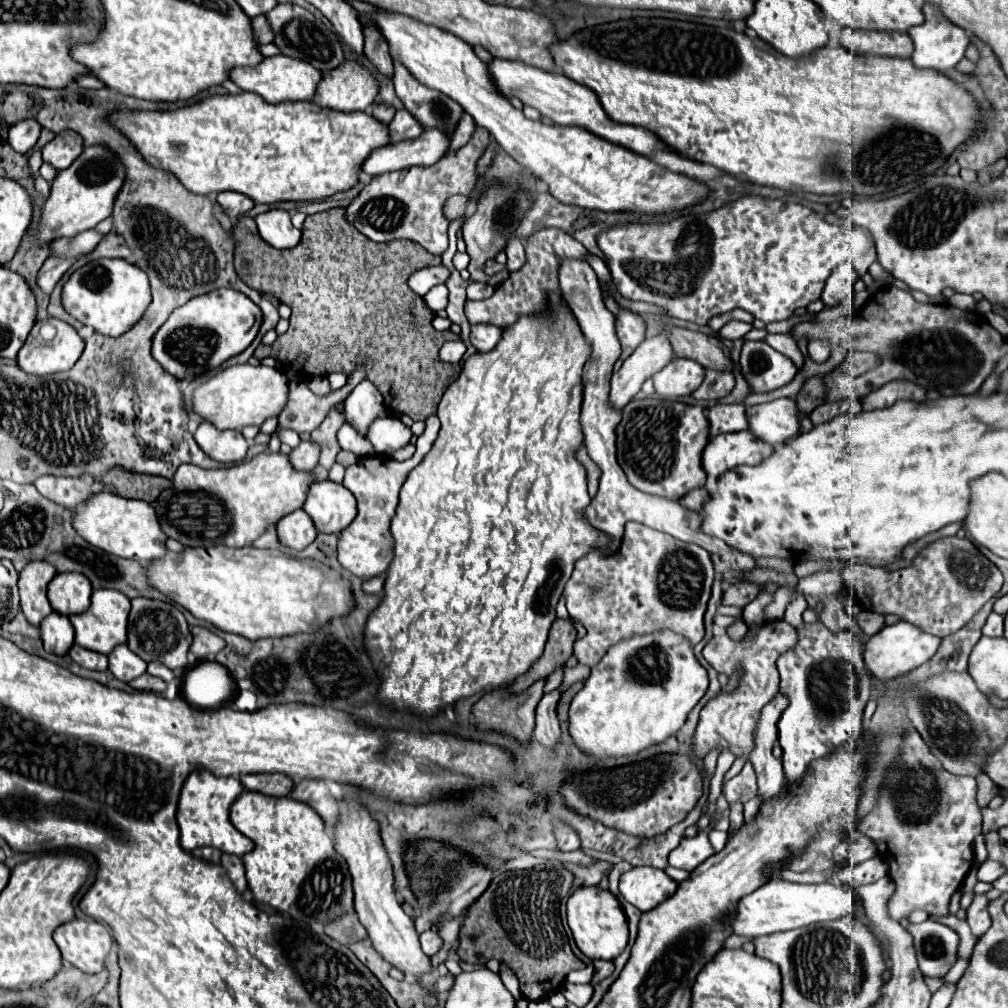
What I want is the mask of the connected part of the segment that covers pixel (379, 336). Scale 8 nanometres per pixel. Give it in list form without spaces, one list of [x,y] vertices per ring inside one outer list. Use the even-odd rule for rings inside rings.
[[[334,207],[316,215],[308,215],[304,221],[304,237],[294,249],[288,249],[288,261],[284,259],[284,251],[274,249],[260,239],[252,217],[242,215],[234,225],[234,237],[238,243],[234,251],[234,267],[240,279],[256,291],[272,293],[280,303],[286,303],[292,309],[288,331],[272,345],[260,345],[254,351],[254,357],[274,357],[276,361],[294,365],[298,355],[304,353],[306,359],[300,371],[306,377],[326,377],[334,371],[344,371],[350,375],[360,361],[366,361],[366,379],[378,387],[384,397],[384,405],[392,413],[408,415],[414,421],[426,421],[430,415],[436,415],[444,391],[460,375],[460,365],[442,363],[438,357],[440,347],[446,341],[458,341],[460,335],[454,335],[452,331],[434,331],[434,311],[426,307],[422,297],[414,295],[406,287],[406,279],[410,273],[414,273],[414,269],[418,271],[426,265],[440,265],[440,257],[422,251],[418,243],[406,239],[372,243],[346,221],[344,213],[346,211],[342,207]]]

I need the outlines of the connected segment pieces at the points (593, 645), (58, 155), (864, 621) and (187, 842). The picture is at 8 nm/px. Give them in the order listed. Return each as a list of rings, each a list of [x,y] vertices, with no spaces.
[[[636,521],[626,523],[626,531],[624,531],[624,537],[622,537],[620,549],[618,549],[614,555],[610,555],[610,557],[602,557],[602,553],[596,553],[594,549],[588,551],[584,557],[580,557],[580,559],[574,563],[574,573],[572,573],[570,581],[566,583],[564,599],[566,599],[568,613],[570,613],[572,619],[578,619],[578,621],[586,627],[586,635],[574,643],[574,655],[576,655],[576,659],[578,659],[578,663],[588,665],[588,667],[596,667],[596,665],[600,663],[600,659],[606,655],[606,651],[608,651],[610,647],[614,647],[616,643],[626,641],[626,639],[630,639],[630,637],[634,637],[634,635],[650,635],[650,633],[656,633],[656,631],[662,631],[662,629],[670,629],[670,631],[674,631],[674,633],[678,633],[678,635],[684,635],[684,637],[690,641],[690,645],[694,647],[694,645],[704,637],[704,621],[702,621],[702,619],[704,619],[706,603],[708,603],[708,599],[710,599],[712,581],[714,581],[714,565],[712,565],[710,553],[708,553],[706,549],[702,549],[702,547],[698,547],[698,545],[694,545],[694,543],[682,543],[682,541],[674,539],[672,535],[666,535],[666,533],[662,533],[662,531],[656,531],[656,529],[646,527],[646,525],[642,525],[642,523],[636,523]]]
[[[74,131],[56,135],[48,145],[42,147],[42,161],[50,163],[56,171],[72,165],[72,161],[82,153],[82,139]]]
[[[862,611],[862,613],[860,613],[860,629],[862,629],[868,637],[876,635],[882,627],[884,627],[884,615],[874,613],[874,611]]]
[[[196,769],[188,775],[188,779],[182,785],[180,801],[178,801],[178,825],[180,825],[180,845],[184,851],[192,851],[198,847],[216,847],[222,853],[232,855],[244,855],[252,851],[254,841],[242,835],[228,817],[230,805],[234,799],[244,791],[242,783],[236,777],[216,777],[206,769]]]

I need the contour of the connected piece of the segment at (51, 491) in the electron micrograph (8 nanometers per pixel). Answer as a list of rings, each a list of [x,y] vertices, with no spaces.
[[[90,475],[86,479],[70,479],[70,477],[38,477],[32,485],[50,501],[66,507],[66,509],[76,509],[80,507],[88,495],[92,493],[92,483]]]

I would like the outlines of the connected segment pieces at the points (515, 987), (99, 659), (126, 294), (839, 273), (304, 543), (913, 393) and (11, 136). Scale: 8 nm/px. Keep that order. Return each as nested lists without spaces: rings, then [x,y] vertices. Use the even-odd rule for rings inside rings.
[[[501,963],[499,975],[502,982],[513,995],[513,997],[516,1000],[519,1000],[522,996],[520,992],[519,981],[515,973],[506,964]]]
[[[74,645],[68,655],[72,657],[72,661],[76,661],[78,665],[82,665],[86,669],[94,669],[94,671],[106,671],[108,669],[108,657],[106,655],[88,651],[80,645]]]
[[[96,259],[76,269],[62,289],[64,309],[98,333],[118,337],[126,333],[146,311],[150,303],[148,275],[124,259]]]
[[[844,263],[844,265],[836,267],[832,271],[832,275],[828,277],[824,293],[822,293],[820,299],[828,307],[834,307],[834,305],[838,305],[844,299],[854,297],[854,283],[856,283],[856,279],[858,279],[858,273],[854,271],[854,267],[850,263]]]
[[[296,509],[288,515],[284,515],[278,525],[276,525],[276,531],[278,531],[278,541],[284,545],[284,547],[290,547],[294,551],[302,551],[304,547],[308,547],[318,531],[312,523],[312,519],[306,515],[306,511],[302,509]]]
[[[890,381],[884,387],[868,393],[866,397],[862,397],[862,407],[864,411],[874,411],[874,409],[882,409],[882,407],[890,407],[894,405],[898,399],[910,399],[910,401],[924,401],[926,399],[926,391],[914,383],[906,383],[906,381]]]
[[[26,119],[22,123],[16,123],[8,131],[8,143],[16,153],[28,153],[40,137],[40,127],[32,119]]]

